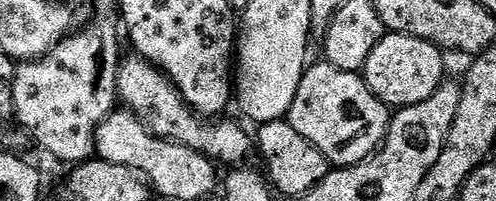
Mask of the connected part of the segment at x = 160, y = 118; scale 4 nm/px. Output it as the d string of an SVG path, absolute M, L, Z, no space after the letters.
M136 57L120 63L116 71L117 97L120 105L132 114L154 138L162 138L176 142L194 150L203 158L208 158L213 164L226 162L226 167L233 168L245 158L245 153L251 150L251 138L245 135L241 126L225 120L200 120L190 111L181 95L173 88L172 83L156 67Z

